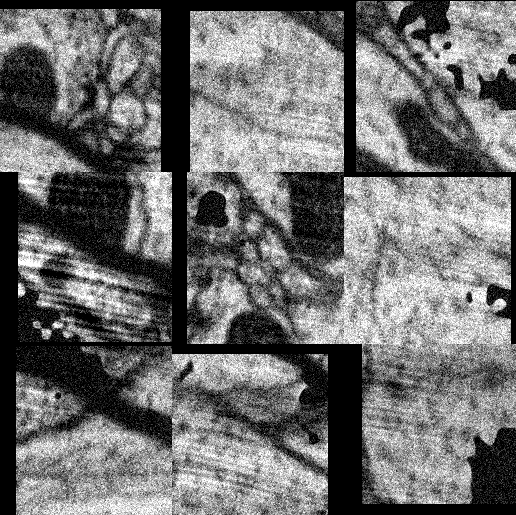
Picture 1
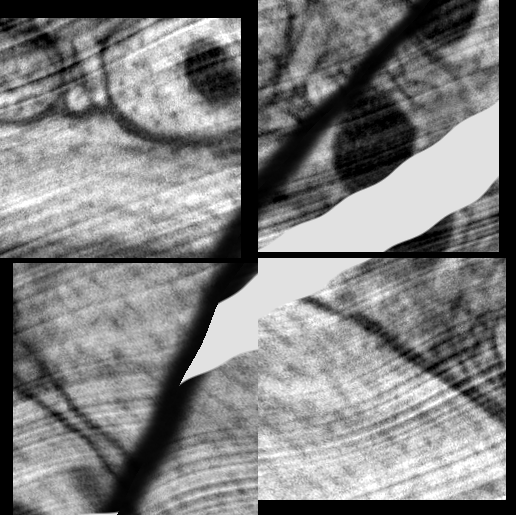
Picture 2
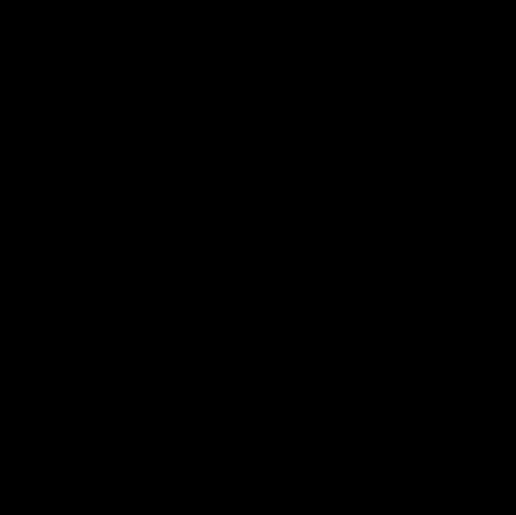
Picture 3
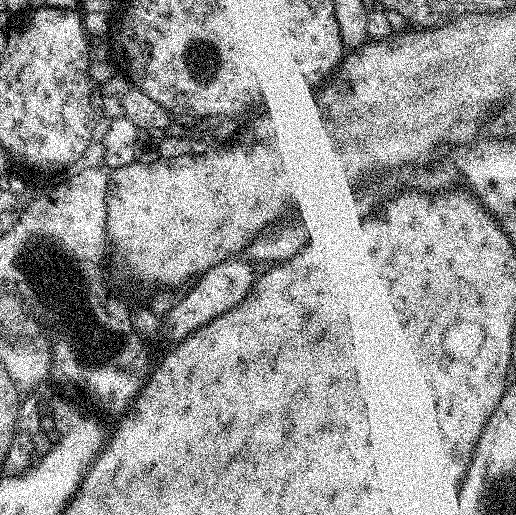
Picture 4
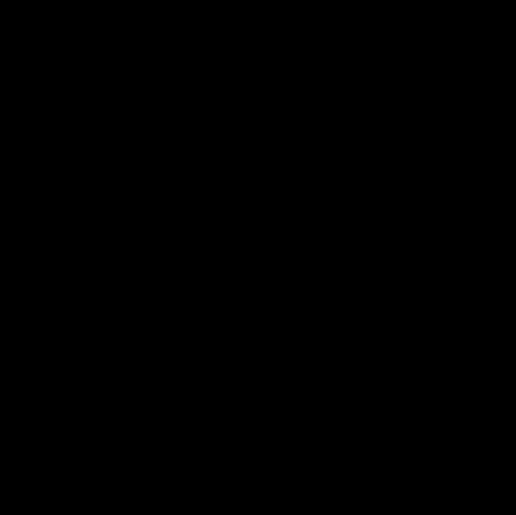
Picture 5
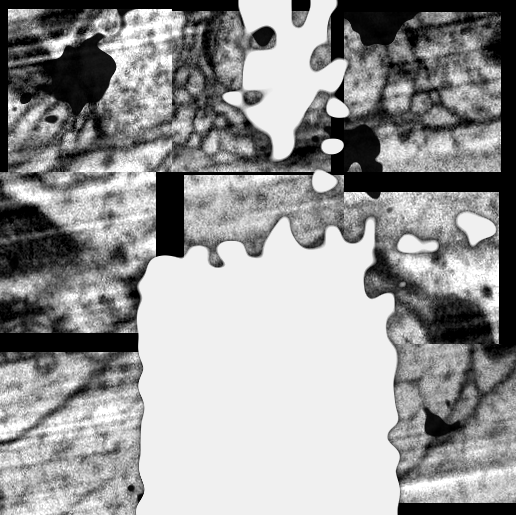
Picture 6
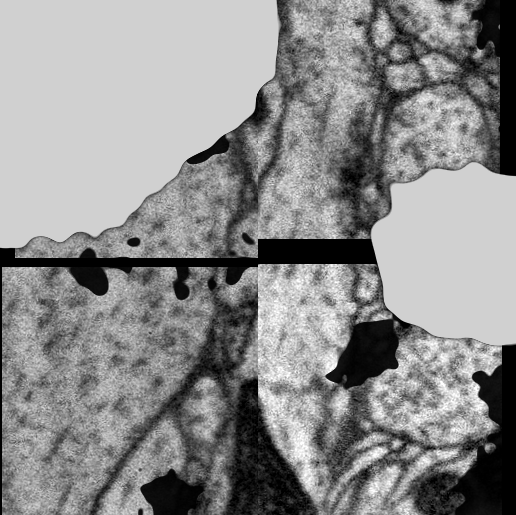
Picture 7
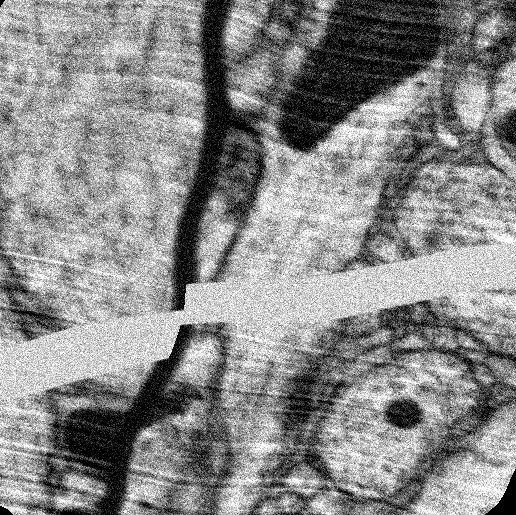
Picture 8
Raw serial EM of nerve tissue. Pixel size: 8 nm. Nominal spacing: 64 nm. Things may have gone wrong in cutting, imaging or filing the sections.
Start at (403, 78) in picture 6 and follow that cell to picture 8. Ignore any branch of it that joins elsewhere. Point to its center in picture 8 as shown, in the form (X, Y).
(300, 477)

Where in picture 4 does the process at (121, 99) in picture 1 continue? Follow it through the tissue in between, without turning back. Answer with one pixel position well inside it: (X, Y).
(118, 141)

